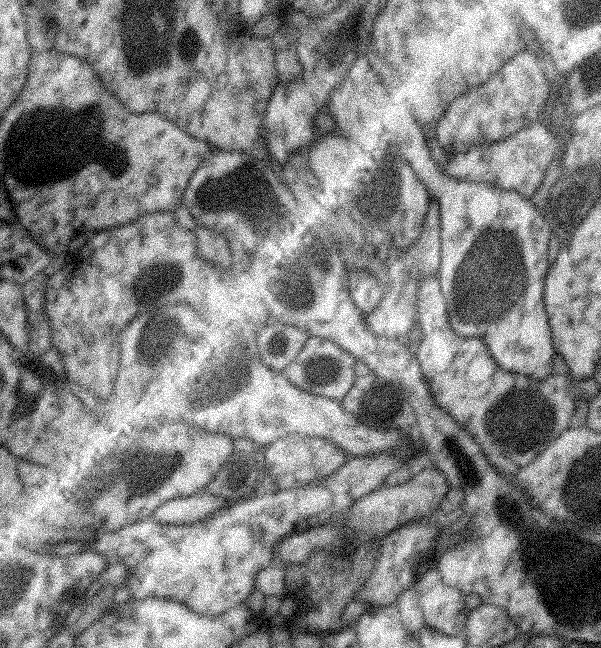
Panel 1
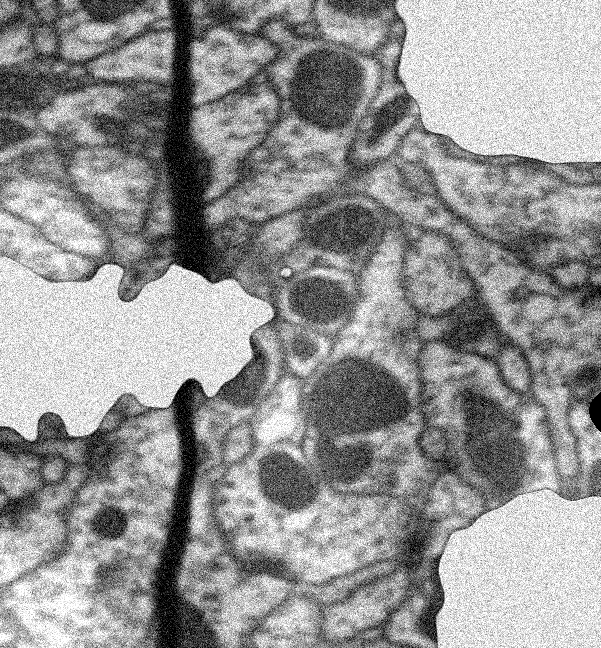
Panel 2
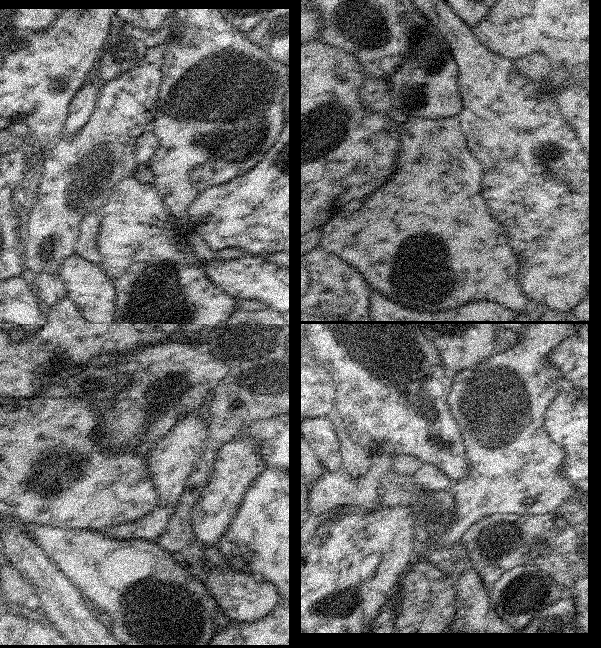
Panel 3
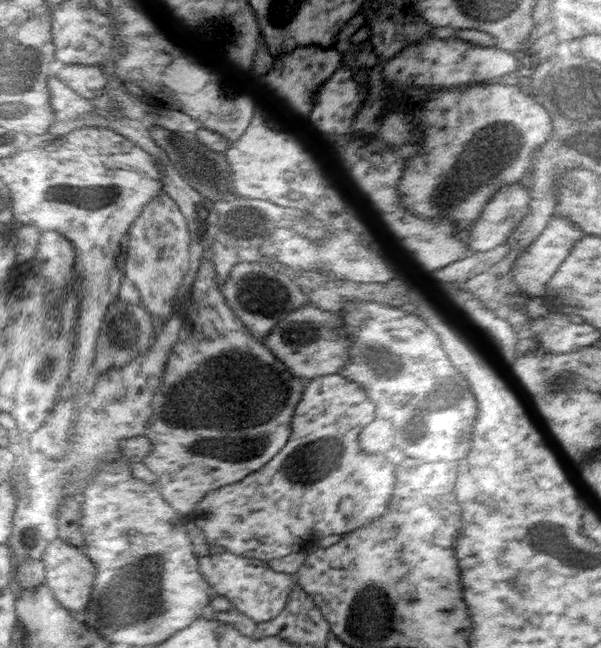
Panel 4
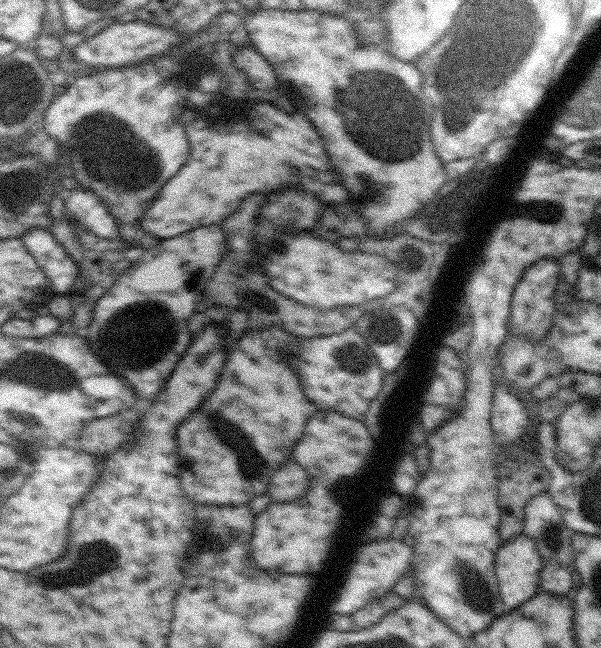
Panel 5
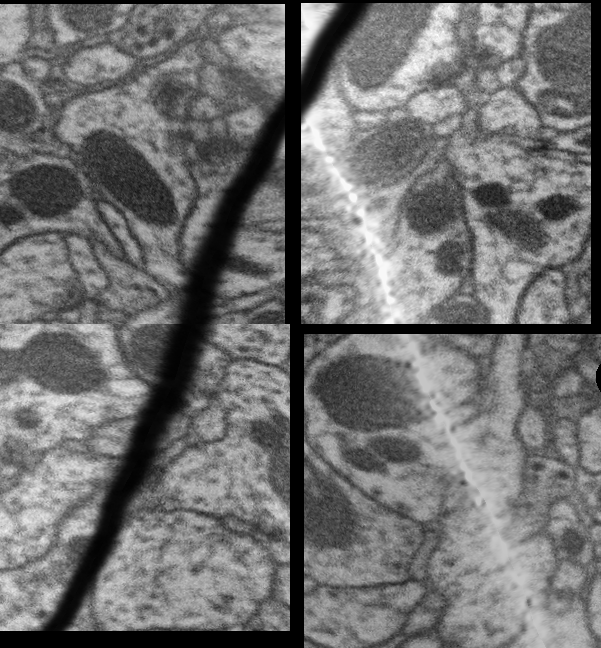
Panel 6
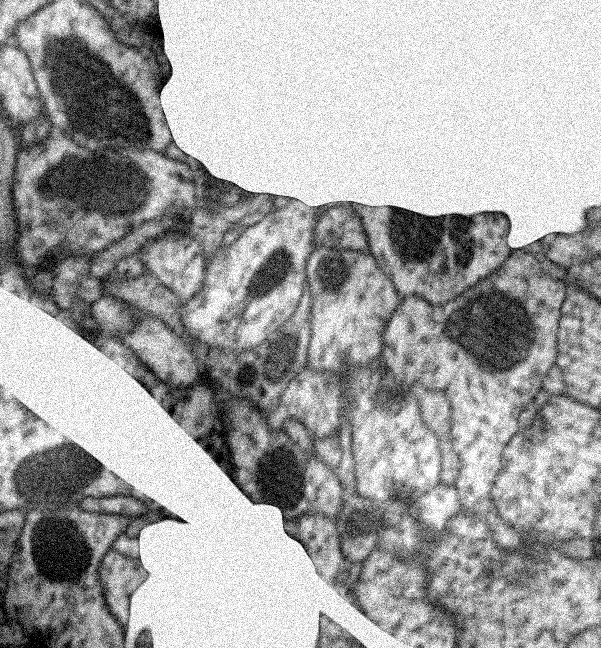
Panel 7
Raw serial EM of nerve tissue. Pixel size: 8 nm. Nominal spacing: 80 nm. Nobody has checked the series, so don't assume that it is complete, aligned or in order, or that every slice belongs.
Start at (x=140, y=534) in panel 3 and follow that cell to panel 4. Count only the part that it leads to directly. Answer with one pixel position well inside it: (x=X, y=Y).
(x=468, y=266)

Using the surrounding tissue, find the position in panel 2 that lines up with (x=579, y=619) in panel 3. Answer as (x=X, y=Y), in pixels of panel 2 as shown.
(x=265, y=336)

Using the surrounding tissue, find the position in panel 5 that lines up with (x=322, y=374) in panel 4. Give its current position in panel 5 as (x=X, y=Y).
(x=345, y=408)

